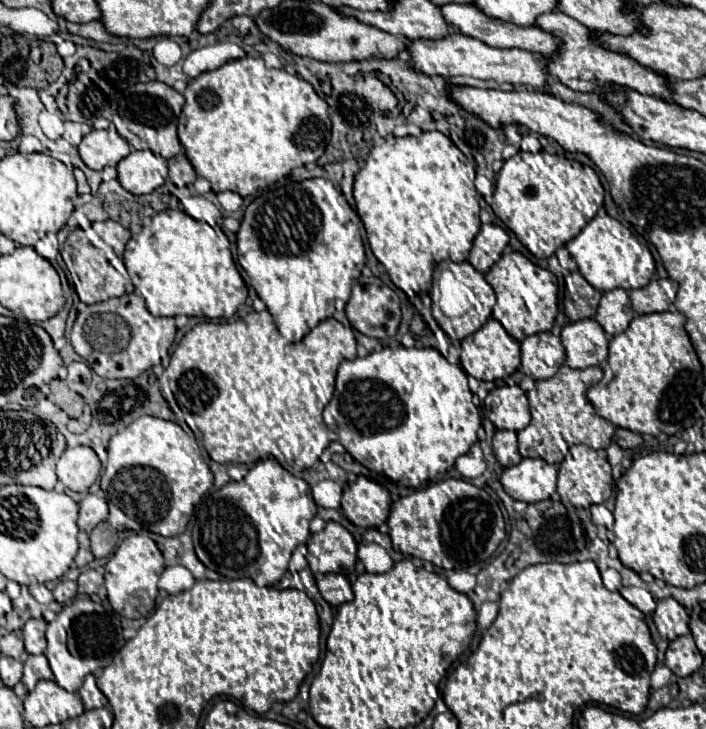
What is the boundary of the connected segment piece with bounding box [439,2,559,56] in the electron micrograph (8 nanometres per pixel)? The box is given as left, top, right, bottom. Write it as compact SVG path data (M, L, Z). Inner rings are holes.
M441 4L439 6L445 22L455 28L457 32L471 36L471 38L479 38L483 44L487 46L495 46L495 48L521 48L521 50L531 50L531 54L539 54L539 56L551 56L557 52L559 42L549 34L543 32L535 26L523 28L523 26L515 26L513 22L503 22L503 20L495 20L495 18L487 18L483 12L479 12L475 6L471 4Z

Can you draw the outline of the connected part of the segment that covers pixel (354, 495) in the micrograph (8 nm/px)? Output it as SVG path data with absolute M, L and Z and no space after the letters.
M357 476L343 490L341 510L355 526L377 528L387 520L389 506L389 490L365 476Z

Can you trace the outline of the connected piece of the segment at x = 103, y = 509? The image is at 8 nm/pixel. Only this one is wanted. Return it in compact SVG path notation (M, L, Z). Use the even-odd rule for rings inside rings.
M87 494L81 502L79 502L79 518L77 518L77 526L85 532L91 532L99 522L107 520L107 502L105 498L97 496L97 494Z

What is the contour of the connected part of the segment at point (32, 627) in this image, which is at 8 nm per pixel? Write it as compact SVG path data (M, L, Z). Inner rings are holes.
M43 618L25 622L23 638L25 638L25 652L27 654L43 654L45 652L45 648L47 648L45 628L47 628L47 622Z

